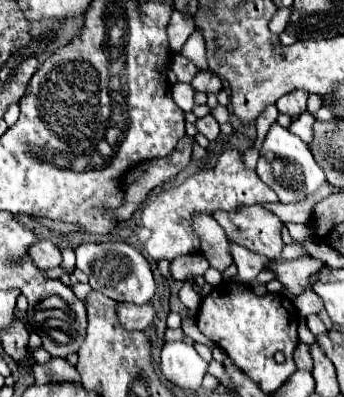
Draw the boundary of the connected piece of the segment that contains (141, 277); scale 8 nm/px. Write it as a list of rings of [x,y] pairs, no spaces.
[[[83,243],[75,249],[77,269],[81,269],[89,277],[89,285],[95,291],[115,299],[115,301],[131,301],[131,303],[147,303],[155,293],[155,279],[147,259],[127,243]]]

